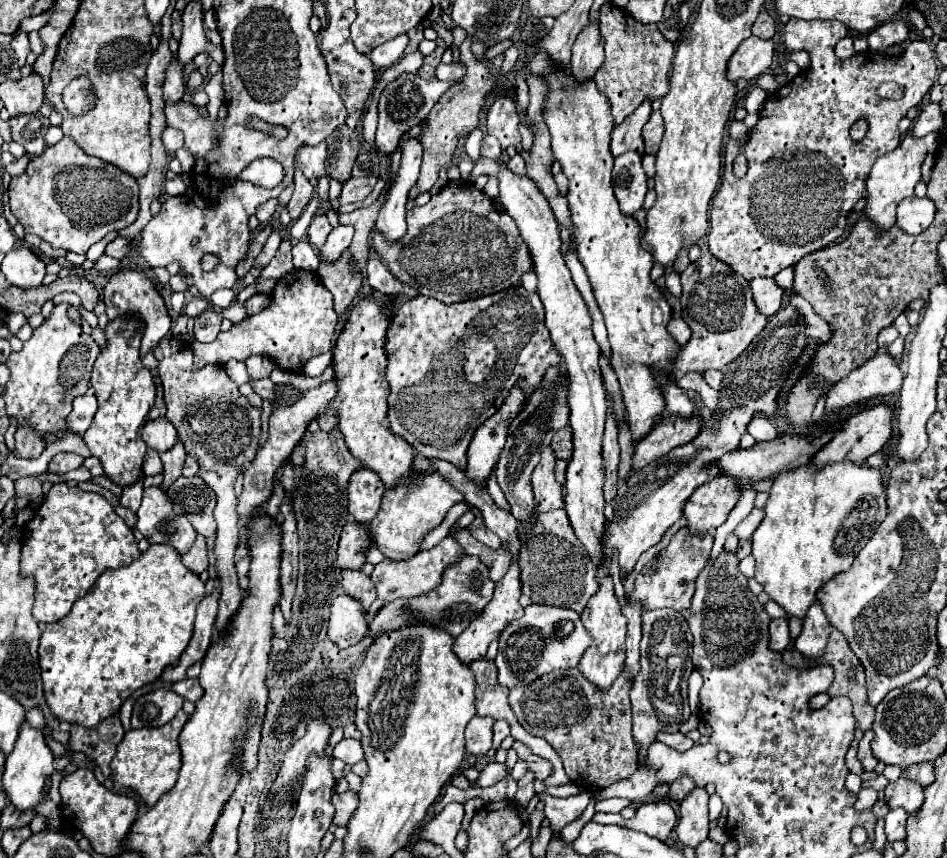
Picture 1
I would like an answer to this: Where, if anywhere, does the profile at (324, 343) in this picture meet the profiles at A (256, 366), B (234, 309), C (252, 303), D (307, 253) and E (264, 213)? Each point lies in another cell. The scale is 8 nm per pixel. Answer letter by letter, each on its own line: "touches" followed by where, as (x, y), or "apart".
A: touches (262, 355)
B: touches (241, 320)
C: touches (263, 308)
D: touches (305, 269)
E: apart

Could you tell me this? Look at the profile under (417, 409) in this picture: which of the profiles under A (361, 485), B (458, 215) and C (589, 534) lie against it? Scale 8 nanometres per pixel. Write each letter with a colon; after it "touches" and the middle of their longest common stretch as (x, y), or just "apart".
A: apart
B: touches (467, 299)
C: touches (547, 327)

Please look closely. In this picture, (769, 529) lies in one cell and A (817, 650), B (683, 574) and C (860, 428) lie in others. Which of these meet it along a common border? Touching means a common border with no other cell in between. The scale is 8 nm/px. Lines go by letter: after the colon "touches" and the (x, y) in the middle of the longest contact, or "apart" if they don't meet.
A: touches (809, 608)
B: apart
C: touches (836, 463)

